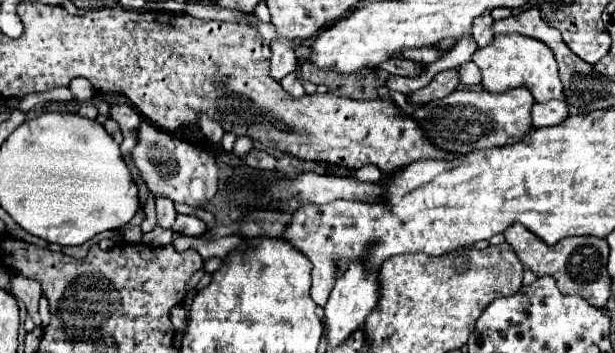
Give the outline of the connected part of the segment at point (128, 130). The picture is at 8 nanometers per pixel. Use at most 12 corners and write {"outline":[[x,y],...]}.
{"outline":[[115,105],[109,117],[123,133],[121,153],[137,143],[141,115],[131,105]]}

